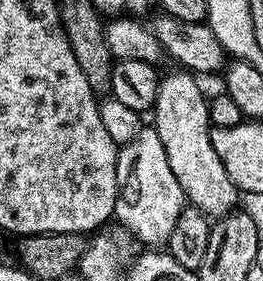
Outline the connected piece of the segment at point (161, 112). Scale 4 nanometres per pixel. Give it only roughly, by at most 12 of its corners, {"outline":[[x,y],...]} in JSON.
{"outline":[[193,73],[158,83],[153,129],[187,203],[236,206]]}

